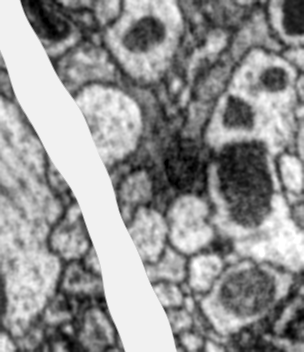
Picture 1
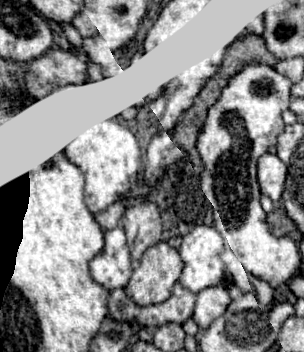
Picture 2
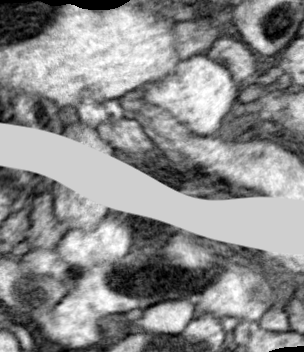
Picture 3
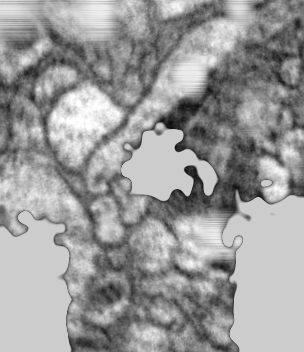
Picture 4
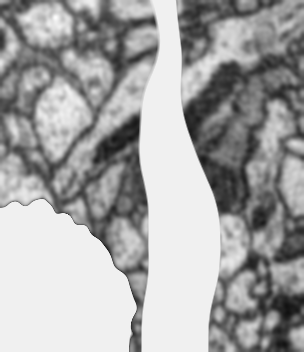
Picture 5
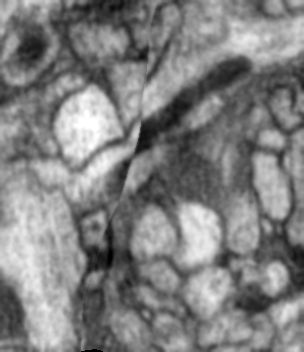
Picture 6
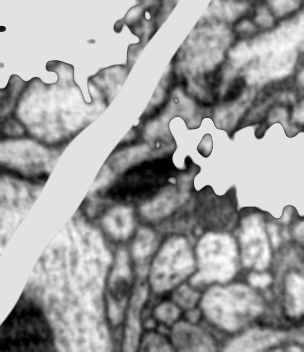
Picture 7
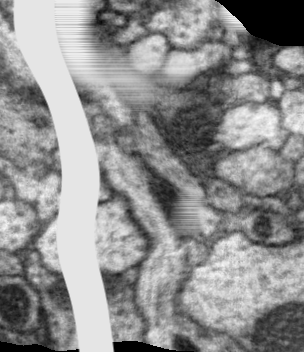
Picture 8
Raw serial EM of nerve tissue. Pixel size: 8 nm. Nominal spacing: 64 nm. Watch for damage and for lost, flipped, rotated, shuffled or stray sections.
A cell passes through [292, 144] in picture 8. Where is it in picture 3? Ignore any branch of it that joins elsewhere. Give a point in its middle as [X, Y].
[43, 235]

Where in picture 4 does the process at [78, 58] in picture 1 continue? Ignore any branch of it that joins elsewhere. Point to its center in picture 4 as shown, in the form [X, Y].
[58, 78]

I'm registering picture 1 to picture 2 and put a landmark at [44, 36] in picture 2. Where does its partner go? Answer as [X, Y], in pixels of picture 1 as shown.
[69, 35]

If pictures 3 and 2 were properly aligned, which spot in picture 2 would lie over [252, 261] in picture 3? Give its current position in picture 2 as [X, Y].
[225, 85]

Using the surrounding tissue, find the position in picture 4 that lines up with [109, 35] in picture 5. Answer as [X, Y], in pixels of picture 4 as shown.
[147, 38]

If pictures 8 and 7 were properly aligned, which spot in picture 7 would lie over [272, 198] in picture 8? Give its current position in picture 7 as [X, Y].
[147, 291]

